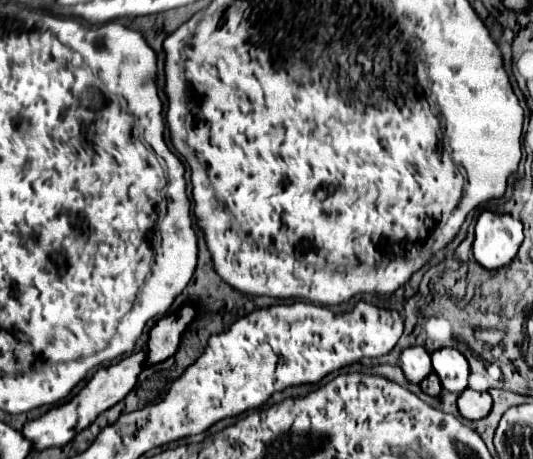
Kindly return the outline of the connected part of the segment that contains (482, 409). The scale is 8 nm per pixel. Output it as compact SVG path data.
M465 390L459 394L459 400L457 400L457 406L459 406L459 412L463 418L467 420L479 420L479 418L485 418L491 410L491 396L489 392L475 392L475 390Z

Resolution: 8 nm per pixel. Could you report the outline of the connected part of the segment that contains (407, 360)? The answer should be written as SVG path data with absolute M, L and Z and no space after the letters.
M423 346L405 348L401 354L401 362L403 362L401 368L403 368L407 380L413 384L419 384L423 378L427 378L433 372L431 356Z

